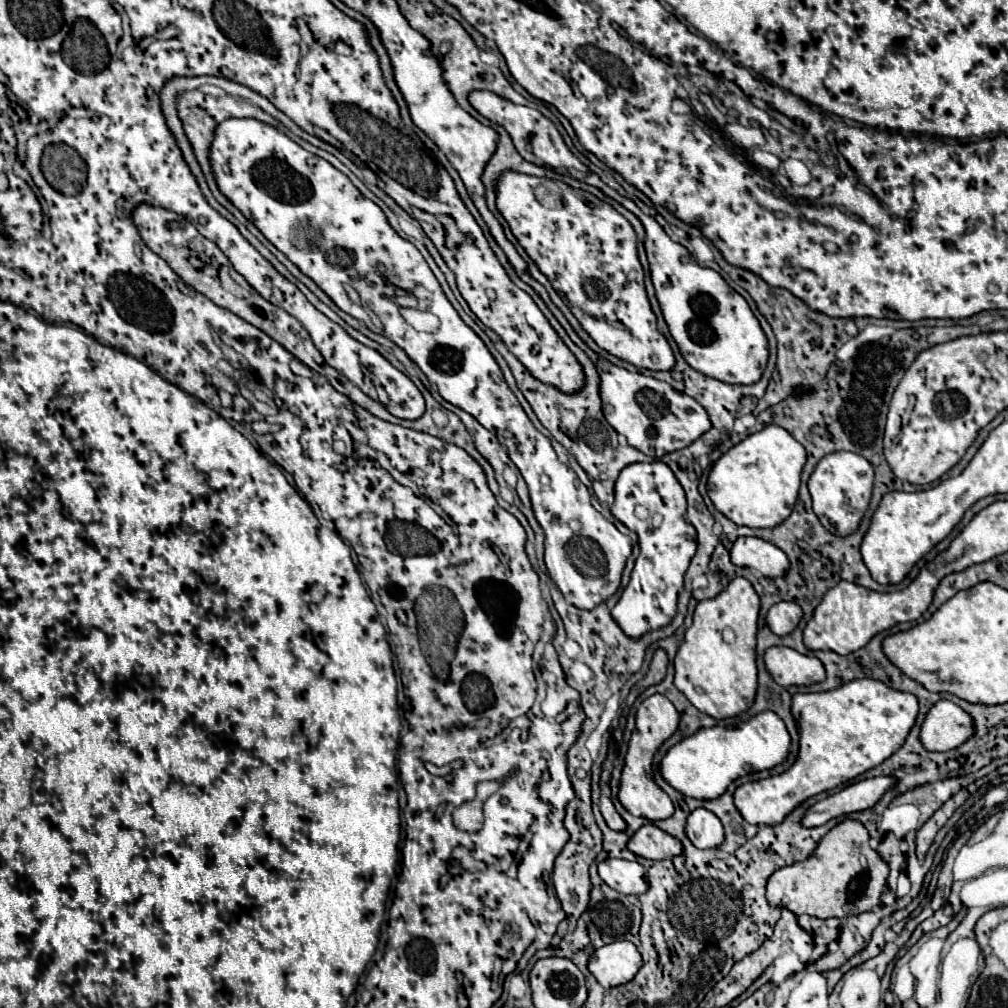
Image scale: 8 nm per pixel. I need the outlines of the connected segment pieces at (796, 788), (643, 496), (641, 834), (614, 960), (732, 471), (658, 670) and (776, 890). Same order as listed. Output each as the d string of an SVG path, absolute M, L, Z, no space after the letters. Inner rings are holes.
M857 679L849 681L833 691L823 691L823 693L797 693L793 695L793 717L797 721L797 729L801 735L801 751L795 761L795 765L775 777L763 779L763 781L753 781L737 787L735 791L735 807L743 815L743 819L751 825L779 825L787 813L797 809L803 801L809 797L835 789L843 783L853 781L855 777L863 775L871 767L877 767L883 763L887 757L891 757L907 739L911 727L915 725L919 705L917 697L911 693L903 693L897 689L887 687L881 681L875 679Z
M663 461L633 463L619 473L611 513L637 533L640 553L631 573L631 581L625 587L619 603L611 609L611 617L615 617L615 623L631 639L639 639L653 629L669 625L677 613L677 591L683 587L683 575L697 549L697 533L695 527L683 519L685 511L685 491L669 465ZM637 505L649 511L647 519L635 517ZM653 515L661 517L659 525L653 523Z
M653 823L643 825L631 837L627 847L637 857L645 857L645 859L671 859L675 855L681 855L681 851L683 851L683 845L679 839L667 835Z
M615 941L591 955L589 971L603 987L617 987L629 983L641 965L641 953L631 941Z
M767 425L759 433L749 435L731 447L713 465L707 479L707 493L727 519L745 527L777 527L783 523L799 497L801 471L807 461L803 445L799 445L783 427Z
M657 649L655 655L653 655L653 661L651 661L651 667L649 667L649 673L647 677L641 681L641 687L651 687L651 685L657 685L665 679L665 673L667 673L667 653L663 649Z
M845 819L835 825L823 841L819 841L813 855L789 867L777 869L767 881L767 901L773 907L789 909L791 913L811 915L817 919L849 917L863 911L871 911L879 905L879 897L885 891L889 867L869 847L867 829L853 819Z

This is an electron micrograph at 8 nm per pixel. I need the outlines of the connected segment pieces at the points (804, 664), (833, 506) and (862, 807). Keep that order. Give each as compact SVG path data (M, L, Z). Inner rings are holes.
M771 647L765 653L765 667L773 681L789 685L815 685L825 679L825 669L817 657L807 657L789 647Z
M837 451L825 455L815 471L809 477L809 491L813 497L813 511L819 517L821 525L839 537L851 535L859 529L859 523L869 507L871 491L873 491L873 467L871 463L849 451Z
M871 777L863 781L855 781L847 787L843 787L839 793L829 795L827 799L815 803L805 819L803 825L817 827L823 825L835 817L855 813L855 811L867 811L875 807L875 803L893 787L897 785L895 777Z

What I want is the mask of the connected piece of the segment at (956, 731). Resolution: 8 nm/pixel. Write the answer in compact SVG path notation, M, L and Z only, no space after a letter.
M939 701L927 713L921 727L921 743L927 751L951 751L973 737L975 725L967 711L953 701Z

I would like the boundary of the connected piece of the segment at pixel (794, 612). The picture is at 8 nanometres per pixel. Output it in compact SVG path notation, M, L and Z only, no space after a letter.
M781 601L769 609L767 625L775 635L783 637L783 635L789 635L799 625L801 617L803 617L803 611L797 603Z

